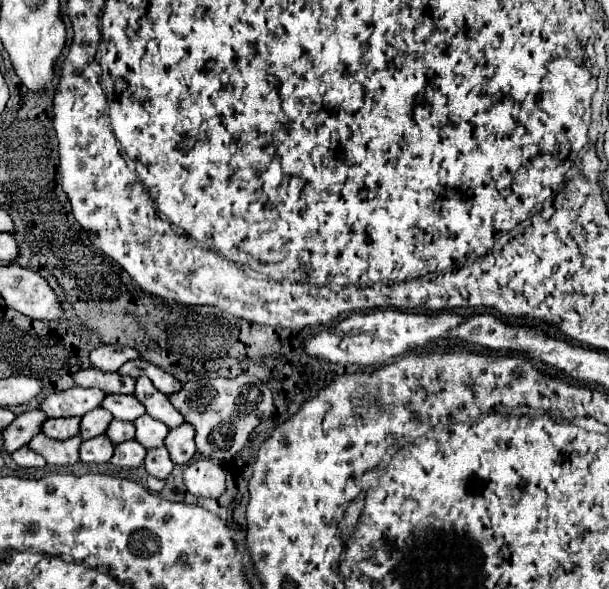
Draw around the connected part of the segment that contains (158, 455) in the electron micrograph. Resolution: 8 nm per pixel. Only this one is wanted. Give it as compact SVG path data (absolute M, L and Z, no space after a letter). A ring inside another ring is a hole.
M161 446L161 448L151 448L151 450L147 450L145 470L147 470L151 476L155 476L155 478L165 480L165 478L171 474L171 470L173 470L173 462L171 462L171 458L169 458L167 448Z

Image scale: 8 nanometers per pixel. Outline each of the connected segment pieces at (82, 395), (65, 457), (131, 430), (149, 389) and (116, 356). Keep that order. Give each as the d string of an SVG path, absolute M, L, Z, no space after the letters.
M69 388L63 392L49 394L41 400L41 410L47 412L47 416L83 416L95 406L101 404L105 392L95 388Z
M43 432L35 434L29 442L29 446L41 454L45 458L47 464L51 466L67 466L67 464L75 464L79 460L79 436L71 438L71 440L51 440L47 436L43 436Z
M111 420L107 432L105 432L113 444L119 444L119 442L125 442L125 440L133 440L135 436L135 426L131 422L121 422L121 420Z
M145 376L137 378L135 384L135 398L145 406L147 414L155 420L161 420L163 424L167 424L169 428L175 428L179 424L183 424L183 416L171 406L171 402L167 400L167 396L163 392L159 392L151 380L147 380Z
M107 344L107 346L99 346L89 354L91 366L101 370L101 372L117 372L119 366L123 366L125 362L137 358L139 354L133 352L133 348L127 346L117 346L117 344Z

